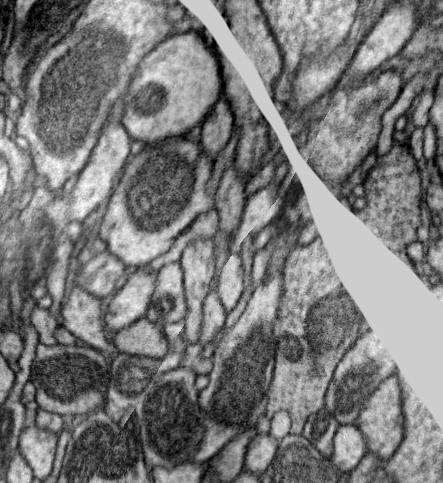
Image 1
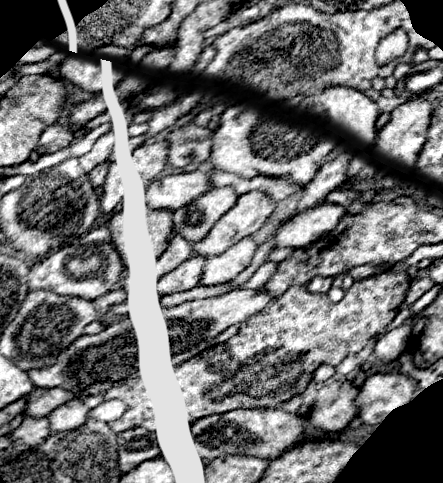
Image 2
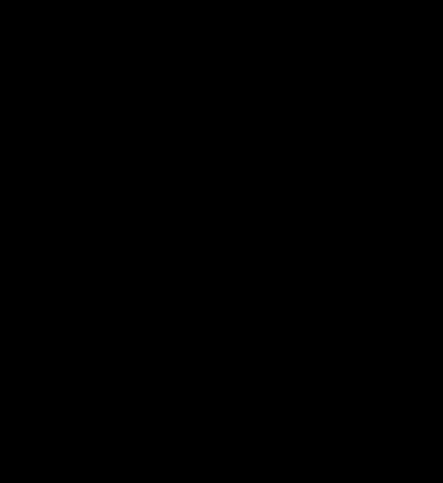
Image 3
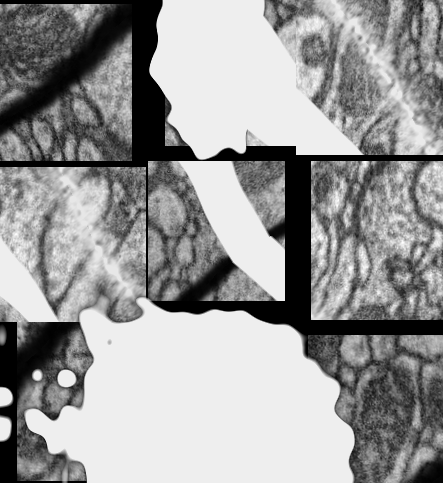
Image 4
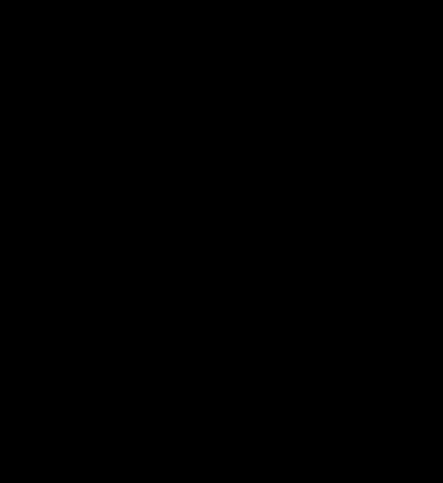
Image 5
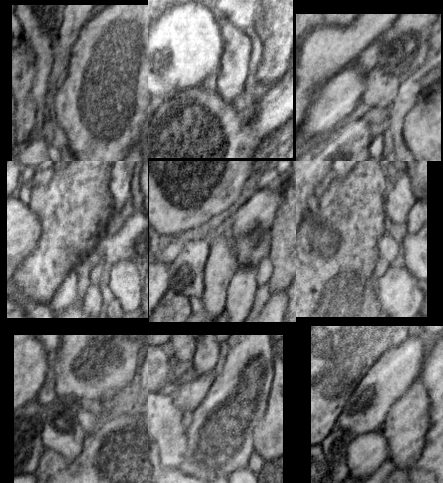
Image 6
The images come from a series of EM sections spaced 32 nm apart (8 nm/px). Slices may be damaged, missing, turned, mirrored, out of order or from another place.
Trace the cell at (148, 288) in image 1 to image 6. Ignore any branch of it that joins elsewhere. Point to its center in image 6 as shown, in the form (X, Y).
(153, 283)

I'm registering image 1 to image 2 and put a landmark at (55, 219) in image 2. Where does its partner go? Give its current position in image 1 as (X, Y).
(80, 379)

